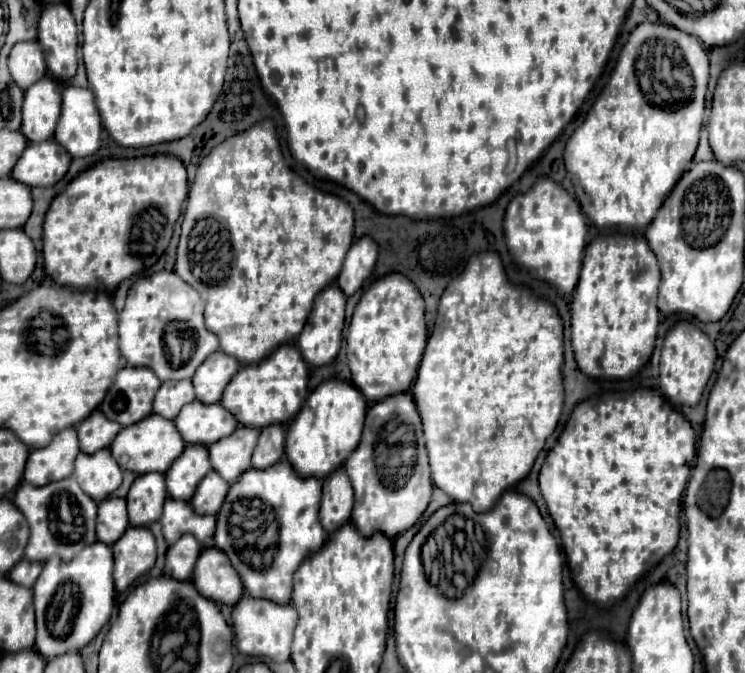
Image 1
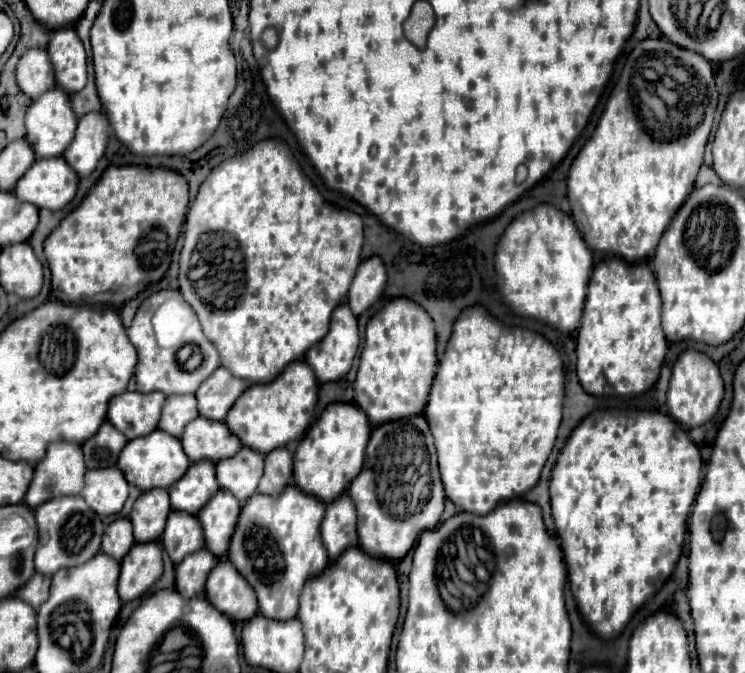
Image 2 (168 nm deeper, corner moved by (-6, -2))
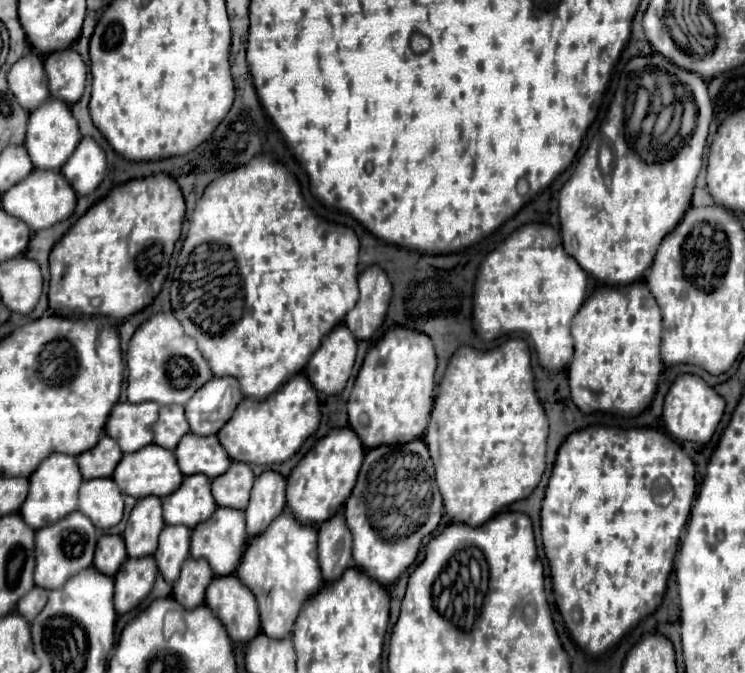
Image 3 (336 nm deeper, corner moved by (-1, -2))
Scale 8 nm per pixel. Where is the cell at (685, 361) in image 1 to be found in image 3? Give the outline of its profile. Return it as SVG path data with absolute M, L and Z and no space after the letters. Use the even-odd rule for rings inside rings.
M681 374L671 384L665 406L663 406L663 424L669 436L677 442L693 440L693 442L709 442L717 424L721 422L721 416L725 412L725 400L699 376L695 374Z

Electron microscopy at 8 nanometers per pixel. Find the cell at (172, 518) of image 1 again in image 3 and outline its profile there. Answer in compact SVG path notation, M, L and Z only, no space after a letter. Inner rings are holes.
M177 524L177 526L165 526L159 536L159 548L155 552L159 574L173 584L177 580L177 572L181 570L181 564L185 558L189 558L189 528Z

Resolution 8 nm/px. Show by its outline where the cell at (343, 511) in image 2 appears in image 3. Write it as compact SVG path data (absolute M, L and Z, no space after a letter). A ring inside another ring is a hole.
M343 512L325 520L319 526L319 564L325 582L333 582L341 576L345 568L353 564L351 556L351 536L345 524Z

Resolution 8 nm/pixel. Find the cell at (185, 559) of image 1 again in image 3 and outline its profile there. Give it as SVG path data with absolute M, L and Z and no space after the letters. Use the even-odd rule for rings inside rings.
M187 558L181 566L181 576L173 584L173 598L187 610L203 604L205 600L205 588L209 586L209 580L213 578L213 572L207 564L207 560L195 560Z

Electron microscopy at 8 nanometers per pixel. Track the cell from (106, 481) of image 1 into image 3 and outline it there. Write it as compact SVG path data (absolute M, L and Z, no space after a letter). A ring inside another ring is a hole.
M111 478L83 480L79 488L79 510L99 530L107 530L123 518L123 494Z

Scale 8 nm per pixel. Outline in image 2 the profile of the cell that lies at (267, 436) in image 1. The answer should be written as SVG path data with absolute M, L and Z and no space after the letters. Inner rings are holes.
M278 448L278 452L270 452L270 456L266 456L258 492L278 496L278 492L282 492L288 484L292 484L292 454L286 448Z

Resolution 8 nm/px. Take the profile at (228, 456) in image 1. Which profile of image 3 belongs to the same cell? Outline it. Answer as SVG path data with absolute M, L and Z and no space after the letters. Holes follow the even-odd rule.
M231 462L229 470L217 476L213 486L213 498L219 506L231 506L237 510L245 510L249 504L249 494L255 482L255 474L245 462Z

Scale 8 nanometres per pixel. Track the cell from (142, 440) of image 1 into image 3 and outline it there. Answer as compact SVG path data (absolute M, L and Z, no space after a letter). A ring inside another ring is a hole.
M147 444L145 448L137 450L137 452L123 454L121 464L117 464L117 468L113 472L113 480L117 482L117 486L123 494L131 494L135 498L145 498L145 496L155 494L155 496L163 498L181 486L183 472L179 470L179 464L175 460L173 450L167 450L159 444Z

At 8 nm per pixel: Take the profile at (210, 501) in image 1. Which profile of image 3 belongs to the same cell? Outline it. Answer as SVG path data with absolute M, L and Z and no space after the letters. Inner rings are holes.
M217 506L213 516L205 520L205 524L197 524L191 532L191 556L205 558L213 568L215 576L227 576L237 568L237 560L241 558L241 548L245 548L247 532L245 532L245 512L237 508Z

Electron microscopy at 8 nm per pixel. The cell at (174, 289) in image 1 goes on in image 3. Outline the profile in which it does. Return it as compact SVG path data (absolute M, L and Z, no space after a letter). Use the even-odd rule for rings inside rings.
M171 310L167 312L157 312L153 314L149 320L145 320L133 334L133 338L129 340L129 348L127 348L127 398L131 404L139 404L145 400L153 400L161 406L165 404L185 404L193 392L197 392L197 388L201 388L211 376L211 368L207 364L207 360L201 356L197 342L185 334L181 322L175 318L175 314ZM173 356L187 356L195 366L197 366L197 374L193 376L191 384L185 388L177 388L171 378L167 376L167 362Z

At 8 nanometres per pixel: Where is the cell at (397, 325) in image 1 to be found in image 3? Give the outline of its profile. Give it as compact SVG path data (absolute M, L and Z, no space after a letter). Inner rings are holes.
M395 326L369 348L347 404L349 426L361 436L365 448L415 440L425 434L435 398L435 368L433 342L419 330Z

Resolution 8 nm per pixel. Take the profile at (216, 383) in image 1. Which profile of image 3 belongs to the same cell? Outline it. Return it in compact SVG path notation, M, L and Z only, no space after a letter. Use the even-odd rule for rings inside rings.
M213 376L185 404L185 416L193 434L217 434L243 400L233 376Z

